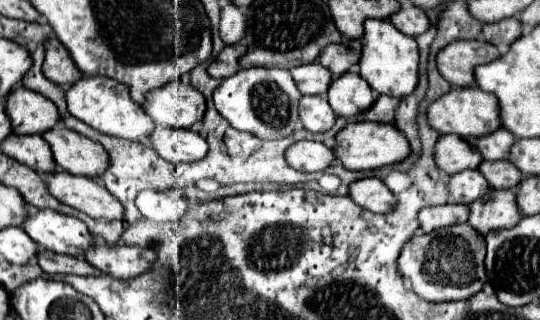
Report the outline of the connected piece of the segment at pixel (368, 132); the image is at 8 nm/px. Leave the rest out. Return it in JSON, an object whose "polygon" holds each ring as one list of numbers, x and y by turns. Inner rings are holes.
{"polygon":[[355,122,347,124,337,136,333,146,335,158,347,170,375,170,395,162,401,162,409,156,409,142,395,130,393,124,379,124,379,122]]}

